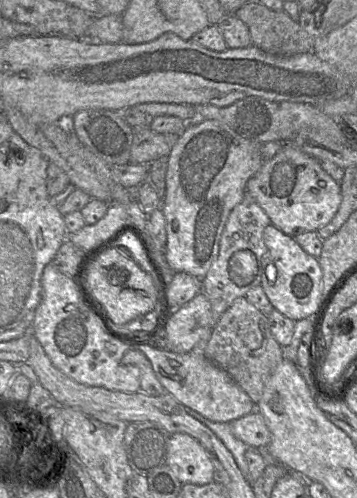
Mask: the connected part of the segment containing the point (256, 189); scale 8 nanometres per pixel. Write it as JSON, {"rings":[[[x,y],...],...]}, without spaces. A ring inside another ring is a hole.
{"rings":[[[284,143],[271,159],[264,160],[260,169],[247,181],[246,192],[252,195],[270,218],[271,224],[289,236],[317,231],[327,225],[337,213],[341,200],[340,183],[320,165],[320,161],[291,143]]]}

